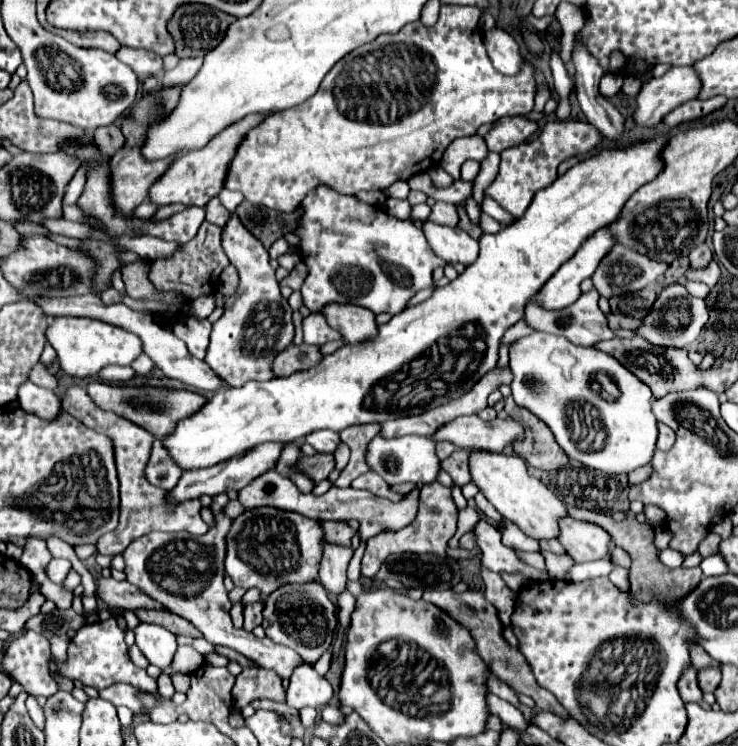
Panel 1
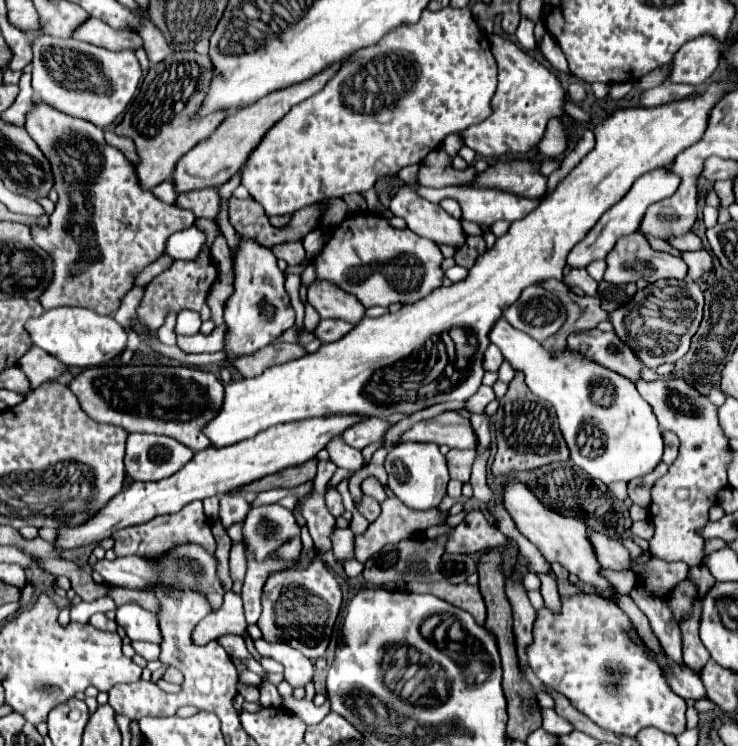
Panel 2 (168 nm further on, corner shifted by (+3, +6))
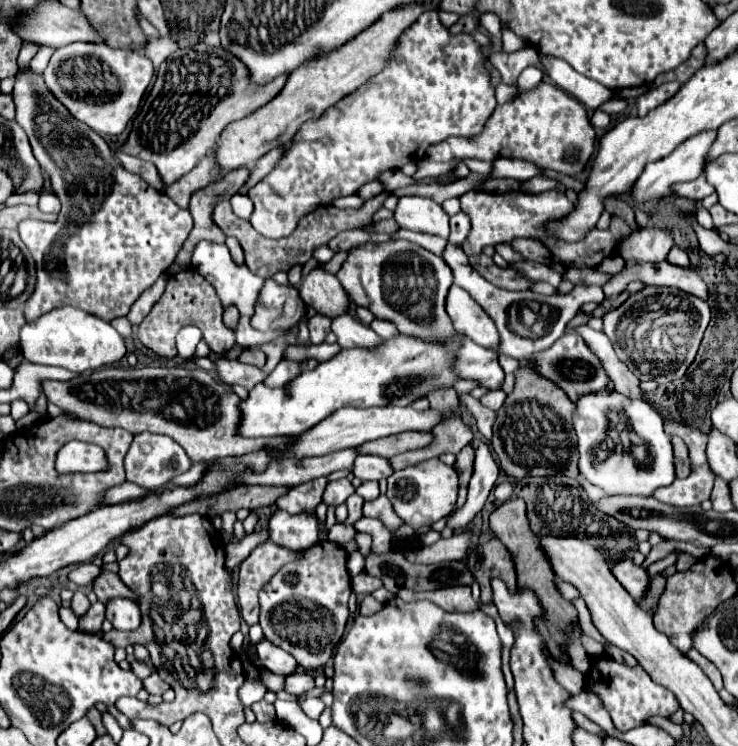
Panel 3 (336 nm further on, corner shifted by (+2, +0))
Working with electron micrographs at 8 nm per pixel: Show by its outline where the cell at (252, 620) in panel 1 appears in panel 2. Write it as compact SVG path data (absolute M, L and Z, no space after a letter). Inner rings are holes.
M246 557L248 559L248 573L244 579L244 587L242 587L242 601L244 601L244 613L246 613L246 623L252 625L258 621L262 605L260 605L260 593L262 587L266 583L268 571L276 571L286 567L286 561L278 561L274 557L268 557L264 563L256 561L254 557Z

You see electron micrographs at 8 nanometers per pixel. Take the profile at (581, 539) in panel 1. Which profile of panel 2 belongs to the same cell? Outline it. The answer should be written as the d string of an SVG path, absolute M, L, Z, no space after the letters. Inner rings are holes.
M598 531L590 533L590 541L592 541L592 547L596 549L596 557L602 567L616 569L616 571L628 569L628 551L620 541L610 539L608 535Z

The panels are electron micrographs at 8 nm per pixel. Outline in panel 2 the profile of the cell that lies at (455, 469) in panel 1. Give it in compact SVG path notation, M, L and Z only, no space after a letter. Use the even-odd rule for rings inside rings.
M450 449L448 455L446 455L448 469L450 469L450 477L466 483L470 479L470 471L472 471L474 457L476 457L476 451L472 451L472 449L466 449L466 451Z

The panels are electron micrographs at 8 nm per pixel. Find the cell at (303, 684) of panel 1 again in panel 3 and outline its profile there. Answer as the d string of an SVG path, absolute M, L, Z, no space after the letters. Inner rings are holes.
M261 639L261 641L255 645L255 651L257 651L259 663L261 663L265 669L269 669L271 673L291 675L291 673L295 673L295 669L297 669L297 661L293 659L293 655L289 655L289 653L283 651L281 647L269 643L267 639Z

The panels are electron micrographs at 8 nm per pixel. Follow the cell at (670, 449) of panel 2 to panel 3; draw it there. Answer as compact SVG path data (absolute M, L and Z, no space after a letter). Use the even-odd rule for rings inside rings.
M673 437L671 443L673 443L673 451L675 451L677 477L685 479L685 477L689 477L689 471L691 471L691 467L689 467L689 451L687 451L687 447L685 447L681 437Z

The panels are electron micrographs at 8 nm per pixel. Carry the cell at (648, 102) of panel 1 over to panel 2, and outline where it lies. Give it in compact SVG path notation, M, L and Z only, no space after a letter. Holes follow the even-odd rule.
M712 37L688 41L674 57L668 79L672 83L690 83L702 87L720 63L720 43Z

